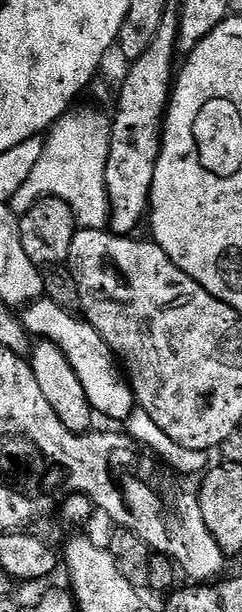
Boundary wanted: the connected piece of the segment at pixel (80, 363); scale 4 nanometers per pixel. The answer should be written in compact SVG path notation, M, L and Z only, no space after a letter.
M46 298L35 300L22 309L21 319L28 336L52 340L67 355L73 370L77 370L77 378L81 378L81 386L84 387L92 408L100 417L108 416L111 420L126 422L137 406L135 391L131 389L131 381L127 379L111 347L87 319Z

